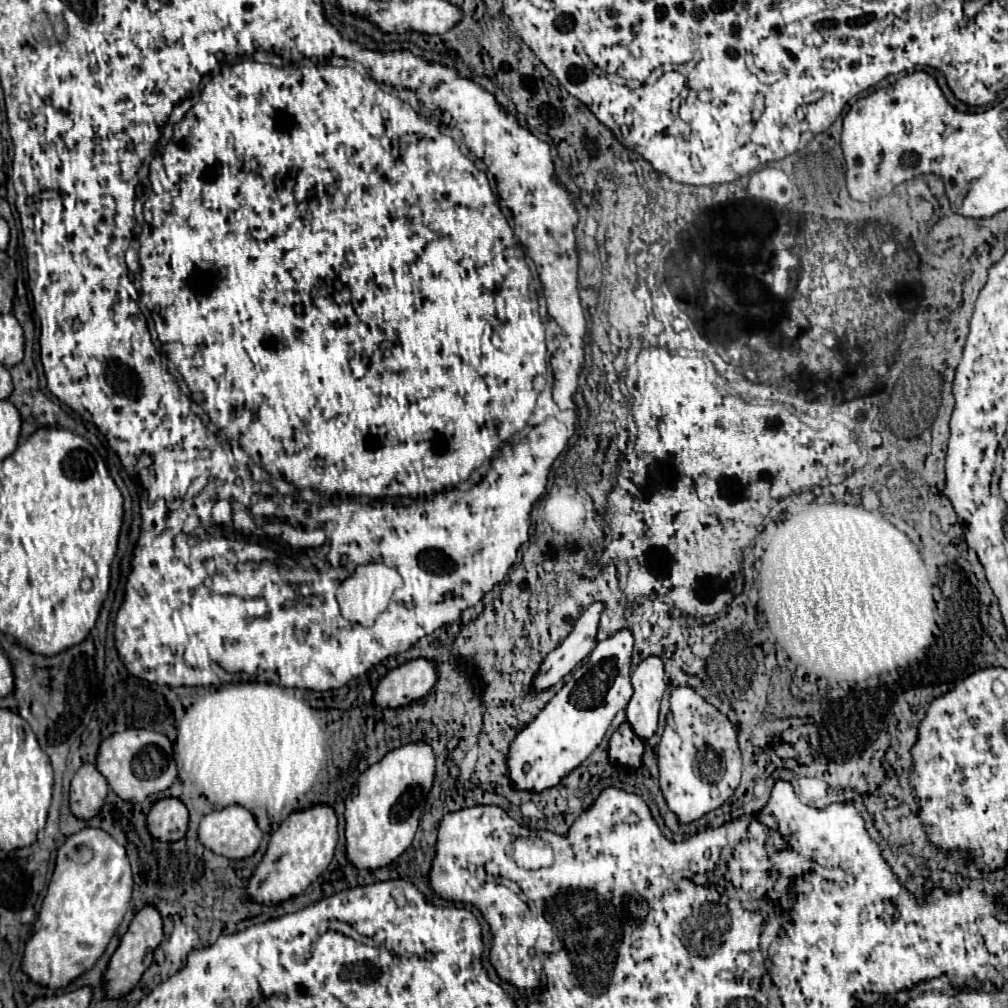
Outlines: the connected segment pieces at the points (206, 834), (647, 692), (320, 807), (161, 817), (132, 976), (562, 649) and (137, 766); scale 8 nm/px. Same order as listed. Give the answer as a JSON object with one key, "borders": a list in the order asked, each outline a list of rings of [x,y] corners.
{"borders":[[[[229,806],[207,814],[199,824],[199,842],[219,856],[243,860],[257,852],[263,840],[253,814],[243,806]]],[[[649,656],[645,658],[637,670],[631,674],[631,684],[633,684],[633,698],[627,704],[627,722],[631,724],[633,732],[637,732],[639,738],[647,740],[655,734],[657,730],[657,716],[659,716],[659,704],[665,694],[665,674],[663,674],[663,660],[659,656]]],[[[315,804],[305,810],[291,812],[271,836],[269,848],[247,886],[249,896],[263,904],[275,904],[301,894],[331,864],[337,840],[337,814],[329,804]]],[[[163,798],[149,812],[149,832],[157,840],[181,840],[187,832],[189,810],[179,798]]],[[[143,906],[131,920],[129,930],[125,932],[125,936],[121,938],[119,948],[115,950],[109,968],[105,972],[105,990],[109,998],[119,998],[123,994],[127,994],[135,982],[143,976],[143,972],[149,968],[151,960],[153,960],[153,952],[159,946],[159,942],[163,940],[163,918],[159,914],[159,910],[155,906]]],[[[593,602],[589,608],[585,608],[585,612],[575,622],[573,632],[559,644],[559,648],[549,652],[543,660],[541,670],[533,680],[535,688],[551,688],[593,652],[597,644],[595,636],[603,610],[603,602]]],[[[129,728],[125,732],[109,736],[99,746],[97,768],[107,778],[109,786],[113,788],[113,792],[117,792],[117,796],[125,796],[125,800],[145,800],[151,794],[167,790],[173,784],[173,780],[177,778],[177,762],[173,758],[173,744],[171,744],[171,740],[165,734],[149,732],[149,730],[137,730],[137,728]]]]}

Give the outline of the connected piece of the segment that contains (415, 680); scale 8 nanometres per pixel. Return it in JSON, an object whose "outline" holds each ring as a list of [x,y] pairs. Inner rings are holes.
{"outline":[[[427,658],[409,660],[393,670],[379,682],[375,692],[377,706],[399,708],[413,700],[423,698],[437,682],[437,662],[429,662]]]}

